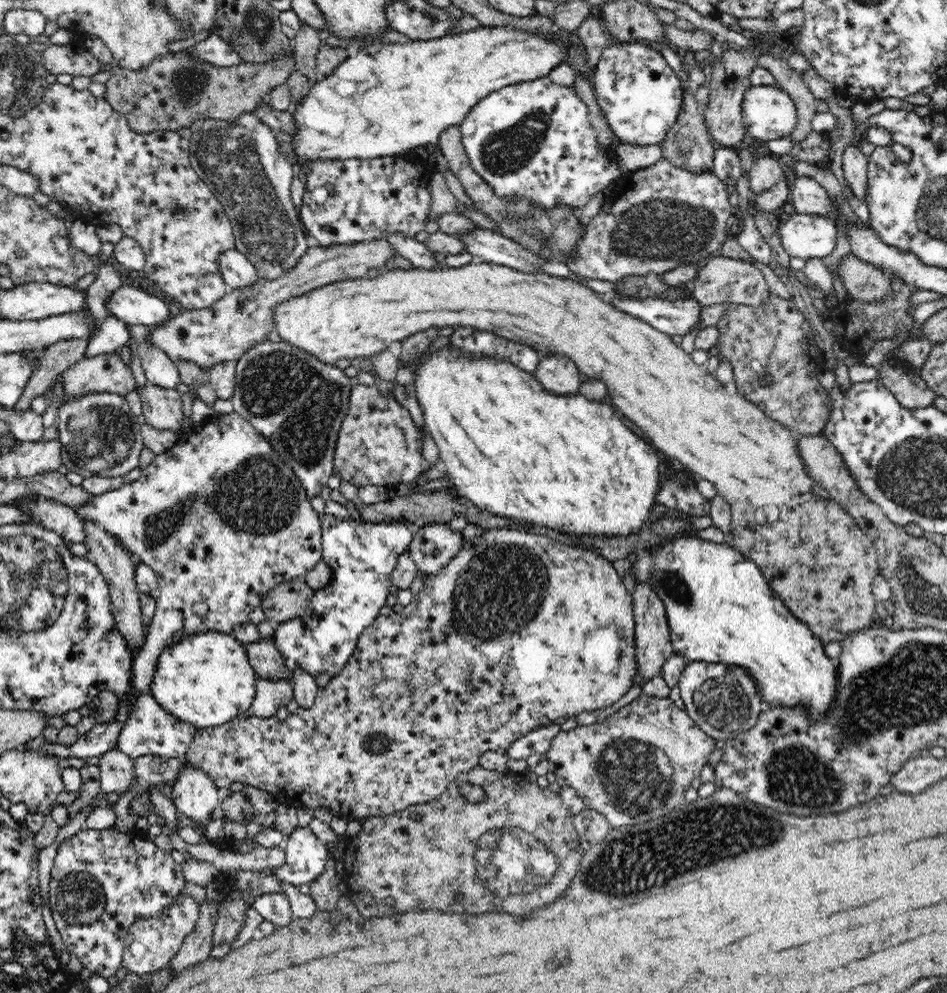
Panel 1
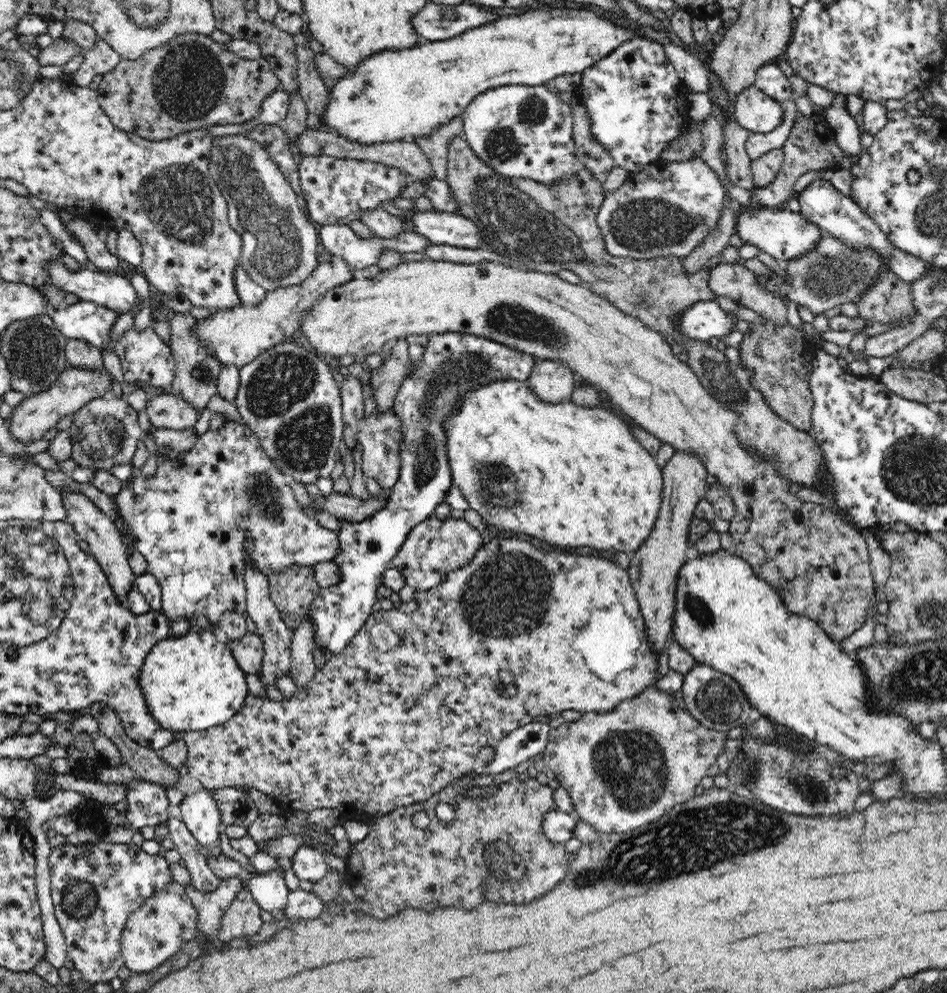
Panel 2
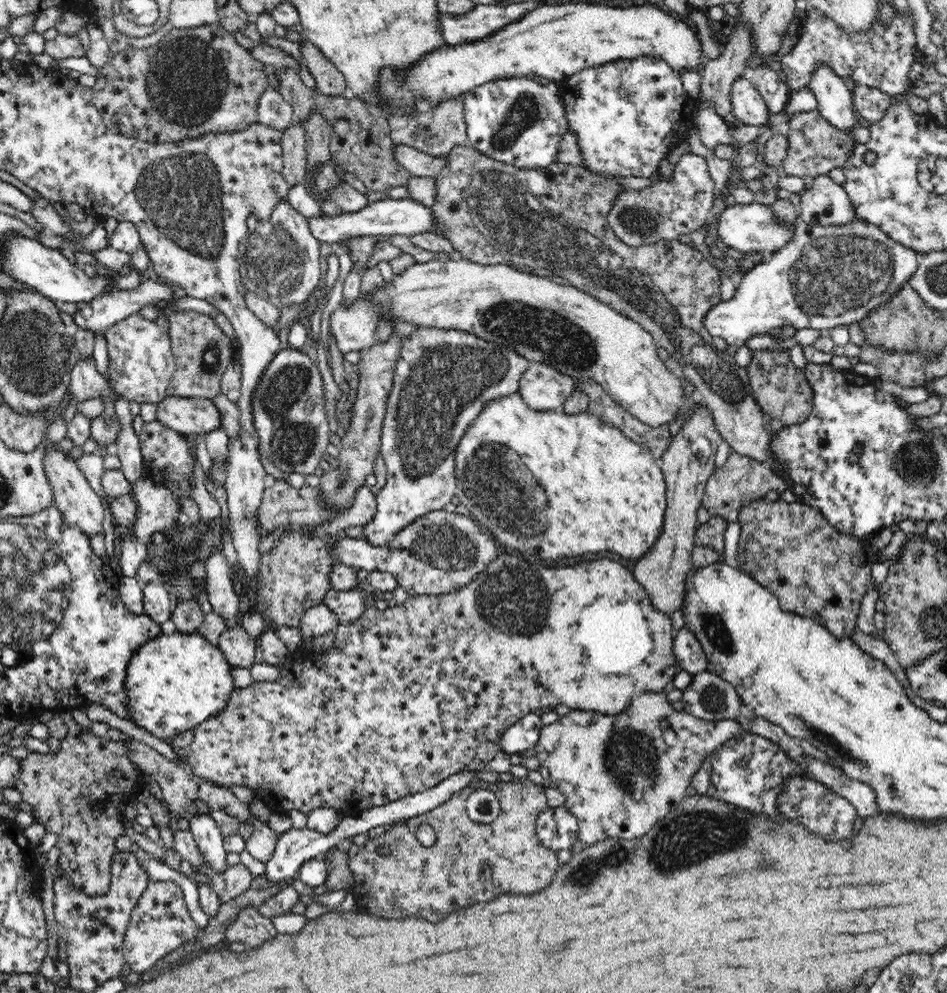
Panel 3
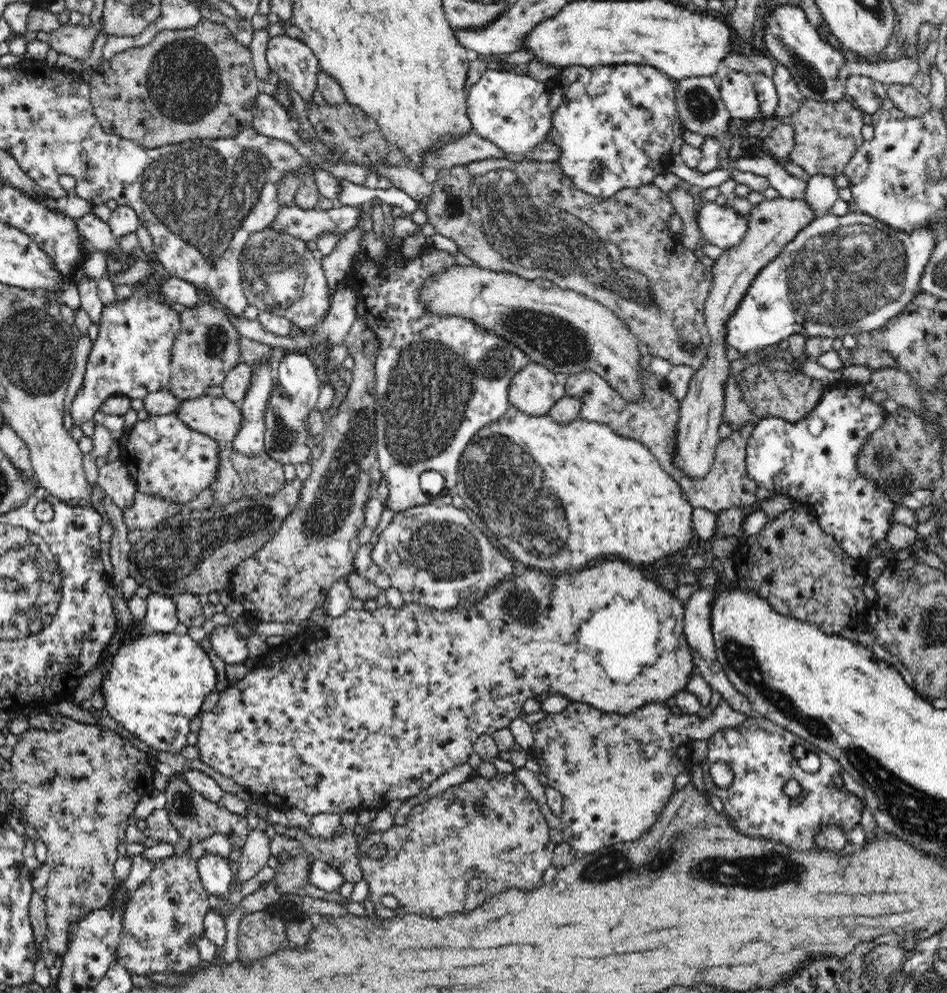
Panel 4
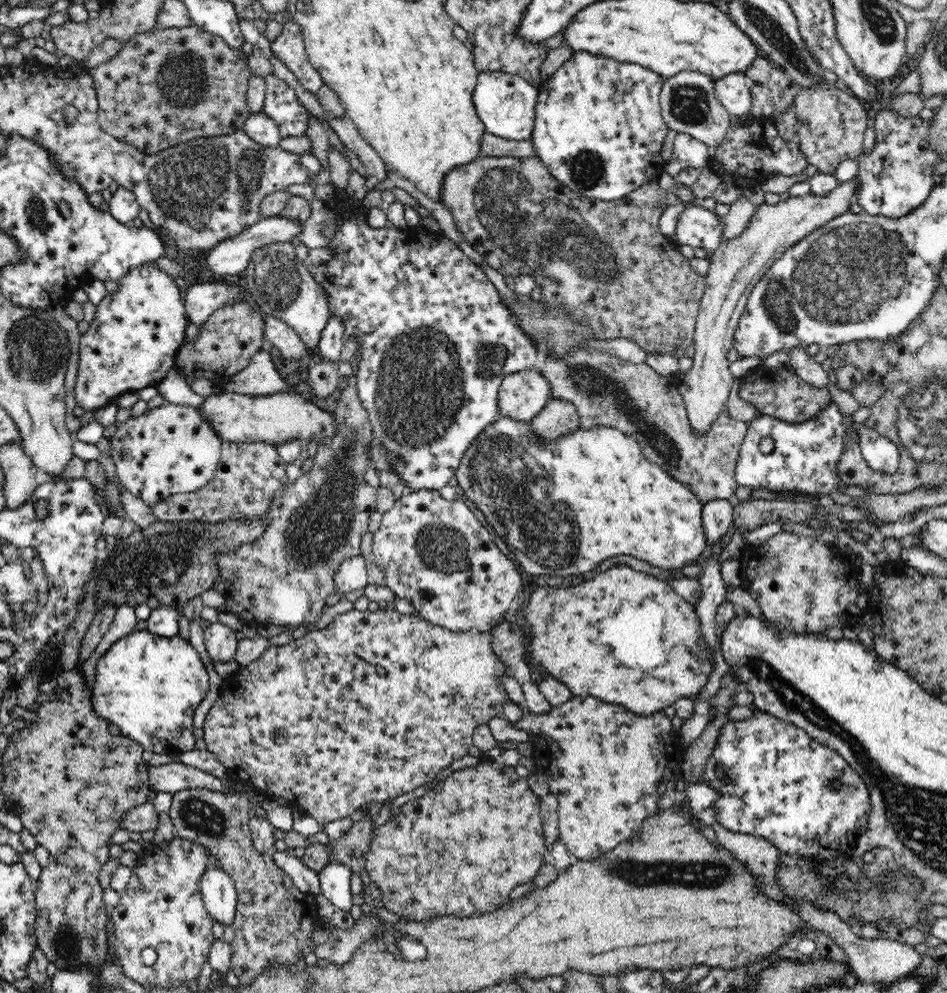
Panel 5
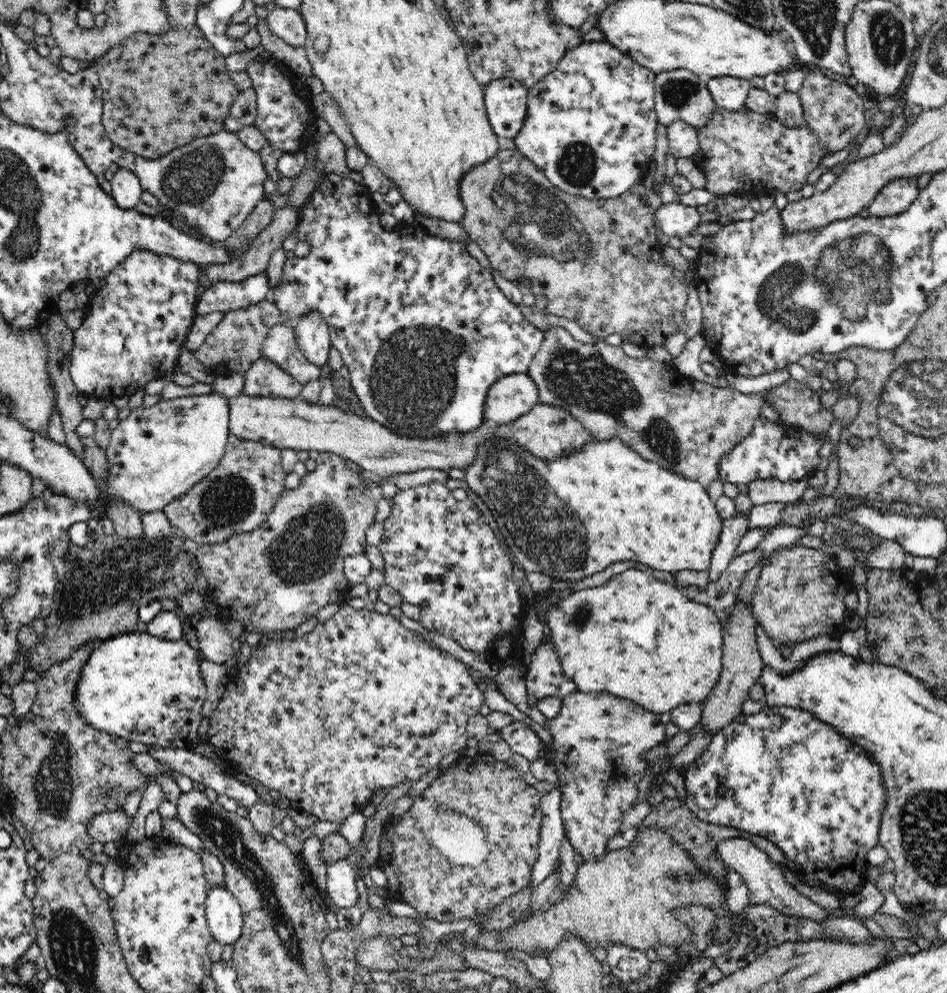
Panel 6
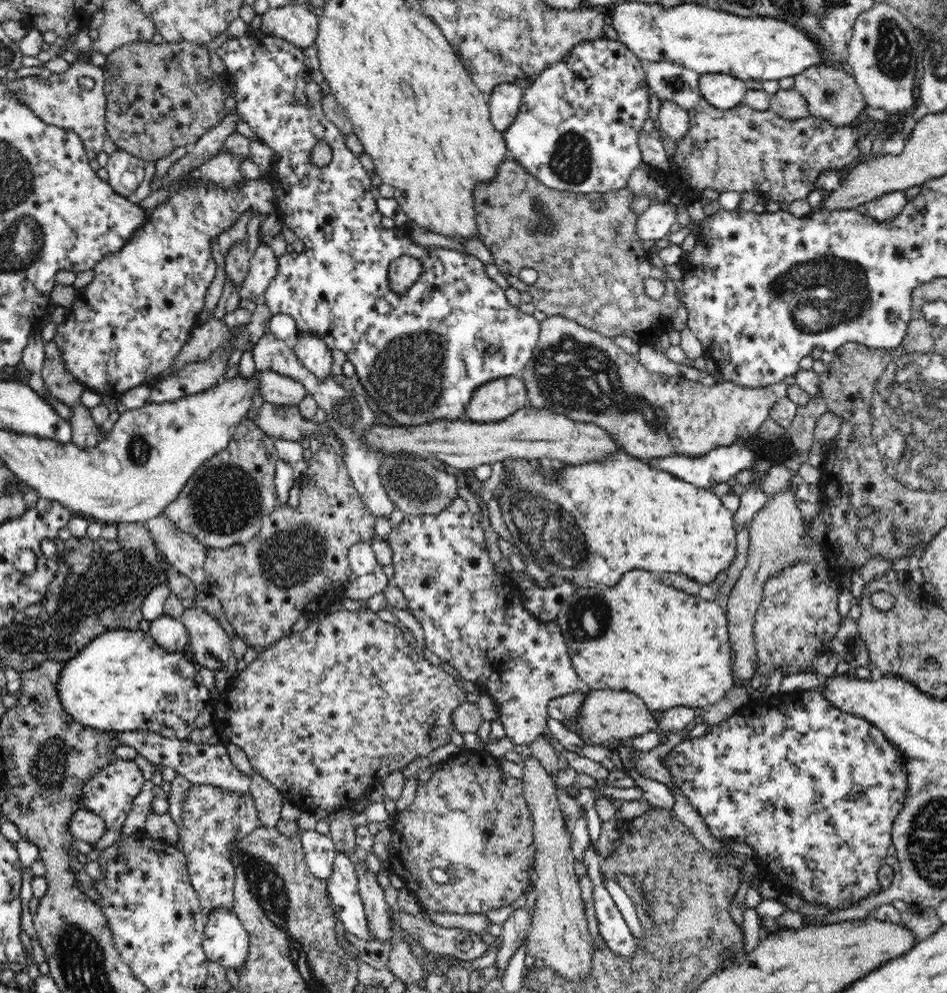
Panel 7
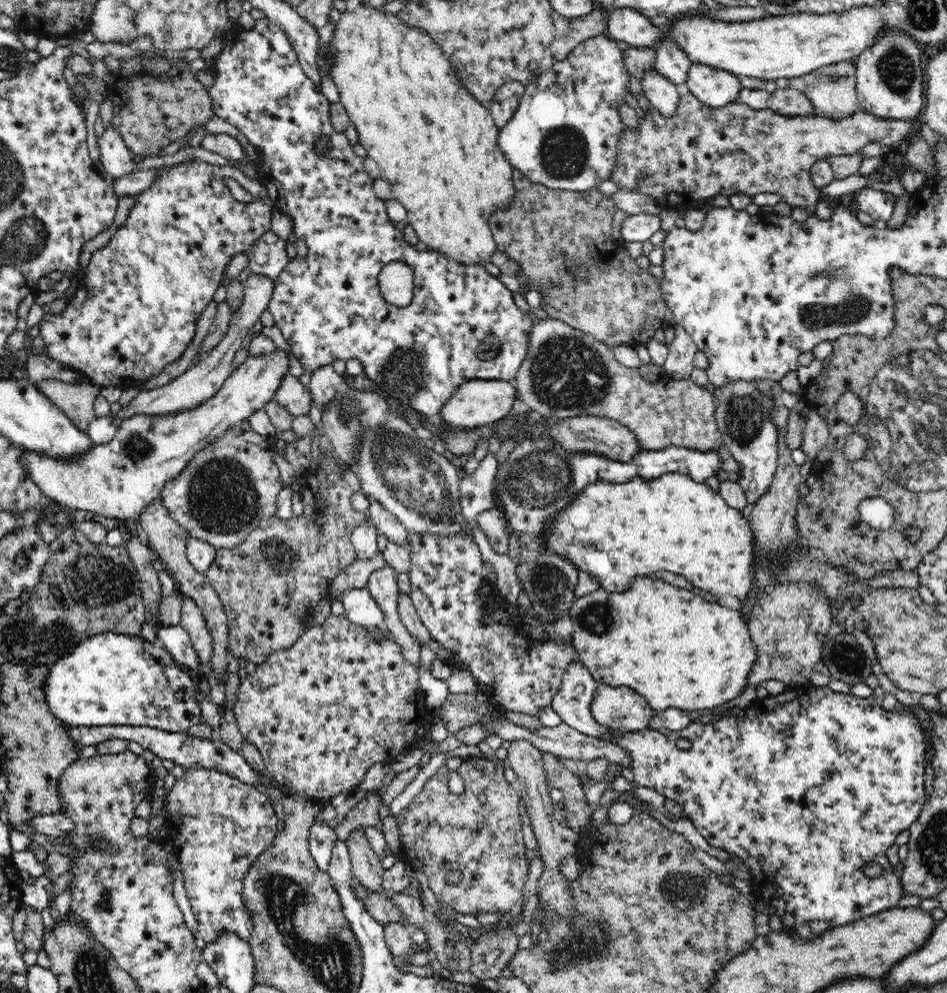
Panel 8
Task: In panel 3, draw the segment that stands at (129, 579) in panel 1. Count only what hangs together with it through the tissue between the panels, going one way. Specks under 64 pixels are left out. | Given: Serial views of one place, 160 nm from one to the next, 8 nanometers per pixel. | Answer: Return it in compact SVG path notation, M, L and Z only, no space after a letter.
M57 444L46 446L43 467L49 484L52 486L54 506L69 524L78 527L84 535L96 536L99 532L103 532L102 522L104 522L105 510L102 498L92 490L76 461L66 455L68 454L65 454L63 450L57 449Z

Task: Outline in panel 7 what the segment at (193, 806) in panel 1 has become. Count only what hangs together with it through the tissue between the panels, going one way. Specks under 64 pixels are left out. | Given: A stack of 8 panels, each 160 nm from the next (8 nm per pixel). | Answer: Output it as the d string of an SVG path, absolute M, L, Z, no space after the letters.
M220 907L209 914L204 926L202 948L208 961L226 969L234 968L238 975L244 970L249 936L233 909Z

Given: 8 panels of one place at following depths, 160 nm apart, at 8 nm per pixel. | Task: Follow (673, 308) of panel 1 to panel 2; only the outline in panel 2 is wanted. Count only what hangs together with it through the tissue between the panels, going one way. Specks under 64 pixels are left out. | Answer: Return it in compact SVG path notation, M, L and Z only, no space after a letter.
M698 301L693 305L687 306L679 314L677 318L677 328L679 328L681 334L688 338L708 341L712 336L721 337L725 334L730 334L730 332L734 331L734 322L736 322L736 320L732 315L728 315L728 313L722 310L720 305L718 305L718 301Z

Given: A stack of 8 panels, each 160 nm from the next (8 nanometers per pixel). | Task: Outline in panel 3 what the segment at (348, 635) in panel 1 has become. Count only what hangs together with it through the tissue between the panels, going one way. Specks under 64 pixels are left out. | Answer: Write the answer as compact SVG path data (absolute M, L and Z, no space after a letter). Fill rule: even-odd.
M421 326L414 327L416 327L415 331L407 339L400 340L402 341L402 350L400 350L400 356L397 358L396 364L394 364L392 390L390 390L390 396L388 396L388 402L386 402L386 414L384 414L384 420L382 422L382 438L380 438L379 450L380 453L382 453L382 457L384 457L384 463L386 463L387 482L376 496L377 510L376 514L374 514L374 518L372 518L372 522L362 528L366 542L374 547L387 546L391 542L390 540L394 539L406 526L412 525L412 522L424 517L426 514L436 510L443 510L448 503L456 498L455 452L457 444L461 441L463 434L467 431L471 422L479 416L484 404L492 399L518 392L520 377L525 370L528 370L530 362L517 352L506 348L504 344L478 338L475 334L470 334L463 330L440 330L438 328L422 328ZM360 586L350 590L330 589L323 598L323 603L336 615L338 624L358 623L362 612L367 608L364 590Z

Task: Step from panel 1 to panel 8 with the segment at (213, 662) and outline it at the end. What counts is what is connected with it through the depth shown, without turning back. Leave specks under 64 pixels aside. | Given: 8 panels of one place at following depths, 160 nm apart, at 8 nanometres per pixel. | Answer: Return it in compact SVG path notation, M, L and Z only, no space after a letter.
M98 634L96 638L88 638L82 642L80 650L75 648L74 651L67 653L60 660L56 660L54 664L49 666L50 672L46 676L46 684L44 684L44 697L46 703L50 707L50 711L54 713L54 717L64 721L68 726L72 727L92 727L92 726L147 726L160 729L166 732L184 733L190 726L200 723L201 712L200 704L196 702L194 697L198 691L198 687L194 680L188 674L186 669L179 668L179 664L174 657L158 642L149 642L146 638L140 636L126 636L122 634Z

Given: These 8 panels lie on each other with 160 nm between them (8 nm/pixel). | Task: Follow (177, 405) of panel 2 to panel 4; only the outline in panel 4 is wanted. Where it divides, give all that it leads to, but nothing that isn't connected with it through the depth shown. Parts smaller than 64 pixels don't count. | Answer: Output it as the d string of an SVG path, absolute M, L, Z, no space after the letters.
M202 395L183 400L174 411L188 428L205 434L223 445L234 440L243 421L239 404L224 396L218 398Z

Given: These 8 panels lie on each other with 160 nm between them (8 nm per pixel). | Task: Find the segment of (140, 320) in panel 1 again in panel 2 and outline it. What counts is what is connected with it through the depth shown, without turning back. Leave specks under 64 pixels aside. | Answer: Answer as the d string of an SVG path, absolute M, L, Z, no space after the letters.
M44 262L44 269L51 279L50 286L58 287L66 293L72 293L82 301L90 301L106 308L111 308L119 314L128 314L138 304L138 294L131 284L130 278L123 278L115 272L104 272L87 266L78 271L66 269L61 262Z

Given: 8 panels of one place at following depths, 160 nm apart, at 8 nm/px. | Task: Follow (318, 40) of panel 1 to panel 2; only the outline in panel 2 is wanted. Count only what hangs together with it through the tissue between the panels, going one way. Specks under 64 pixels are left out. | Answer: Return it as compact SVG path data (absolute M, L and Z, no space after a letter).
M303 31L292 35L295 42L295 57L298 68L298 83L302 99L308 109L307 127L326 130L321 122L323 110L327 105L329 90L324 85L314 63L314 52L310 48L310 35Z

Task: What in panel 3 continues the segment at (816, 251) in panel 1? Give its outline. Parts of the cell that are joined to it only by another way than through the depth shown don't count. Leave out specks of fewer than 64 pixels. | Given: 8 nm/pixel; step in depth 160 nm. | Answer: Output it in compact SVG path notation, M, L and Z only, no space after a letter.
M741 202L726 207L718 220L718 238L726 246L739 250L741 253L761 252L766 257L787 246L788 242L794 238L794 232L796 232L796 224L786 225L786 221L780 221L774 215L770 205L756 202Z

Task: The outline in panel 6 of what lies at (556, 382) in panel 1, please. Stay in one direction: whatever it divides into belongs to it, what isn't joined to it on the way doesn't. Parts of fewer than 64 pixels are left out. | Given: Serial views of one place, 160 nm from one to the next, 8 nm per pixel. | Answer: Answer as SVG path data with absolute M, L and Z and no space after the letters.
M514 373L499 378L488 390L484 404L484 418L496 424L508 424L524 416L538 404L538 387L524 373Z

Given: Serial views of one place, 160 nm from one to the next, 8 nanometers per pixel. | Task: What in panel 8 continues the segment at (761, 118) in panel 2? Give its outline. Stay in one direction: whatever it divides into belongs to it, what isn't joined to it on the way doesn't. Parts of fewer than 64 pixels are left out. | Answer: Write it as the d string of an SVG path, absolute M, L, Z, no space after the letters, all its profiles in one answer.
M692 64L689 69L685 91L692 93L702 104L712 108L722 108L737 98L742 90L741 82L734 74L710 66Z

